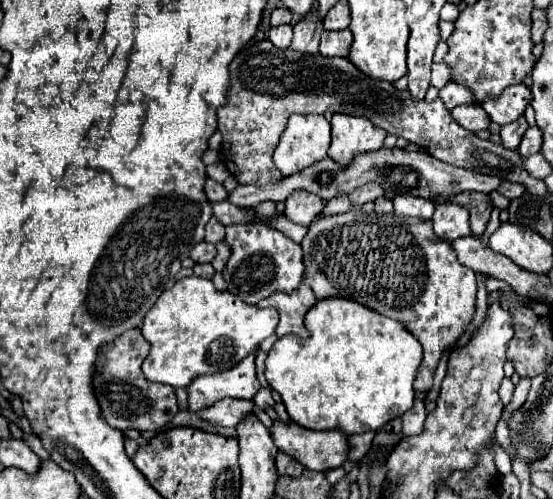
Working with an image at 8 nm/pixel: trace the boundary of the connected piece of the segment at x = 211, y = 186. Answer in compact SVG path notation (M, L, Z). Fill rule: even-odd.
M207 178L203 190L205 190L205 194L207 194L207 198L209 198L211 202L221 202L221 200L227 198L227 190L225 190L219 182L215 182L215 180L211 180L211 178Z

